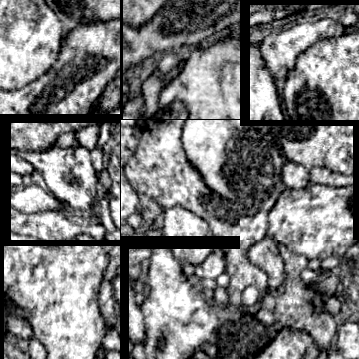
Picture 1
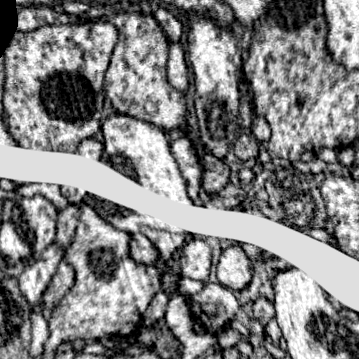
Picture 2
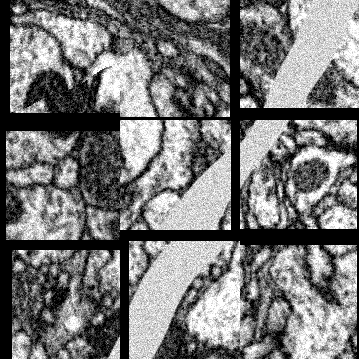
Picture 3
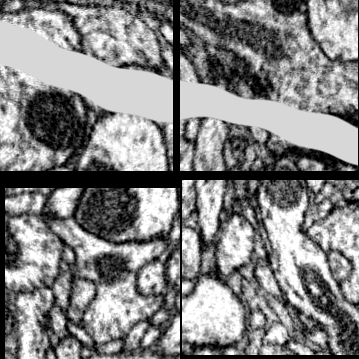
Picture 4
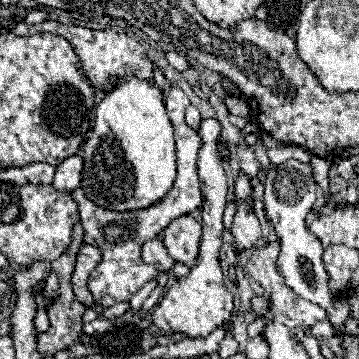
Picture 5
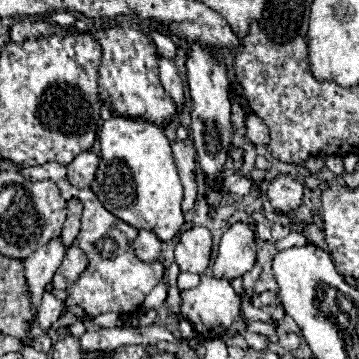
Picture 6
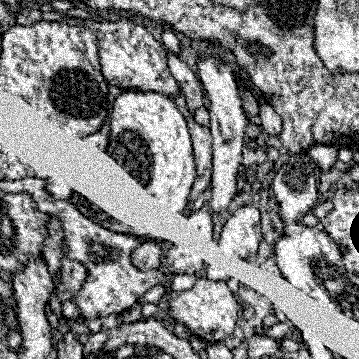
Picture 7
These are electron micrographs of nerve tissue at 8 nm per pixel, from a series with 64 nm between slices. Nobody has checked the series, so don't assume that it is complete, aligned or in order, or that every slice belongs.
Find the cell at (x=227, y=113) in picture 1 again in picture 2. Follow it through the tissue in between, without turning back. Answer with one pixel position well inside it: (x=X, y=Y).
(x=137, y=176)

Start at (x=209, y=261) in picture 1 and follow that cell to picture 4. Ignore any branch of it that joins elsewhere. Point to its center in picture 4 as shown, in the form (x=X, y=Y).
(x=151, y=279)

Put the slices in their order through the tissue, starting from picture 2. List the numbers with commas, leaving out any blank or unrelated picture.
2, 6, 7, 4, 5, 3, 1

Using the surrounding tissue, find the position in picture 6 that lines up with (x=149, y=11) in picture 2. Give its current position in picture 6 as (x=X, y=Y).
(x=136, y=25)

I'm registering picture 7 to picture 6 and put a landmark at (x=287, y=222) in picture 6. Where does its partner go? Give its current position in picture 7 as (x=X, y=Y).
(x=293, y=215)

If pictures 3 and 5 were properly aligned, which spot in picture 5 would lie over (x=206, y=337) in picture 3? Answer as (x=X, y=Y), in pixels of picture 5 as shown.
(x=173, y=332)

